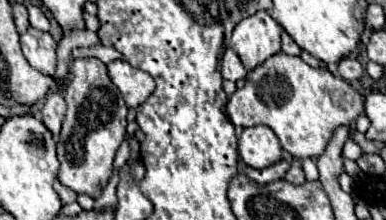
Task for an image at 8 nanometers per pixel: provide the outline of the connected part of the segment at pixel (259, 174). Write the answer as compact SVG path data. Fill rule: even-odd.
M284 155L284 159L278 161L272 167L266 167L266 169L250 169L250 167L246 167L244 171L246 171L246 175L250 175L250 179L254 179L258 183L272 183L272 181L284 179L284 175L290 169L290 165L292 165L292 157Z

